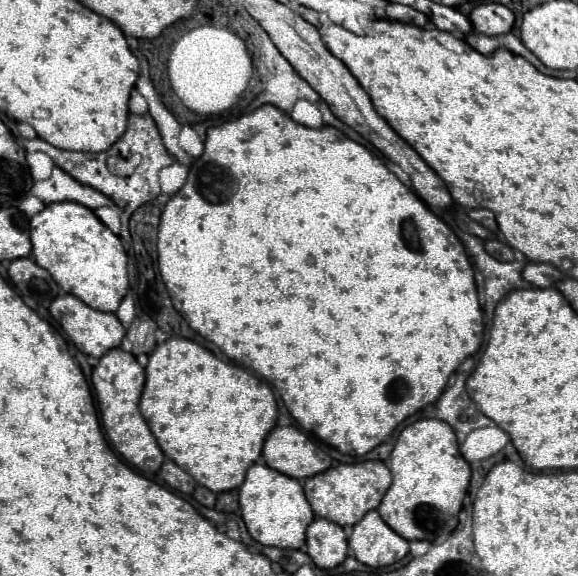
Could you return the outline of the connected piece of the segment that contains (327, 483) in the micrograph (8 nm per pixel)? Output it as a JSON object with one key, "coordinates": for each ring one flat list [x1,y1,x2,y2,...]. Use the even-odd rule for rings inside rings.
{"coordinates":[[364,461,356,465,334,465,310,479,304,481,304,491,306,499,312,505,314,513,322,519,334,521,342,527,350,527,366,515,366,511,376,509,388,491,392,483,392,473,386,467,384,461]]}

